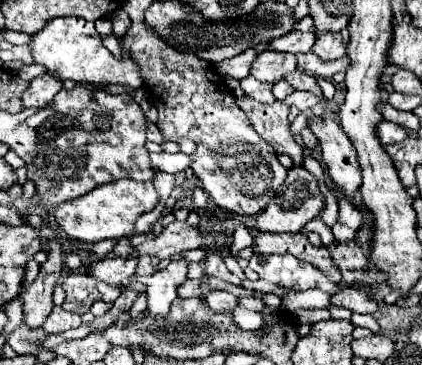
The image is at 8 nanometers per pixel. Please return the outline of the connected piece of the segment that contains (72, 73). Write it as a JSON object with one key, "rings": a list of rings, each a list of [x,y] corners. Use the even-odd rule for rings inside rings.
{"rings":[[[57,17],[45,23],[45,27],[39,33],[31,35],[29,41],[33,61],[47,67],[49,73],[59,75],[61,79],[73,79],[77,83],[121,83],[129,85],[131,89],[137,89],[143,85],[141,73],[137,65],[129,59],[127,63],[117,61],[103,45],[101,37],[95,31],[95,23],[89,23],[81,17]]]}

